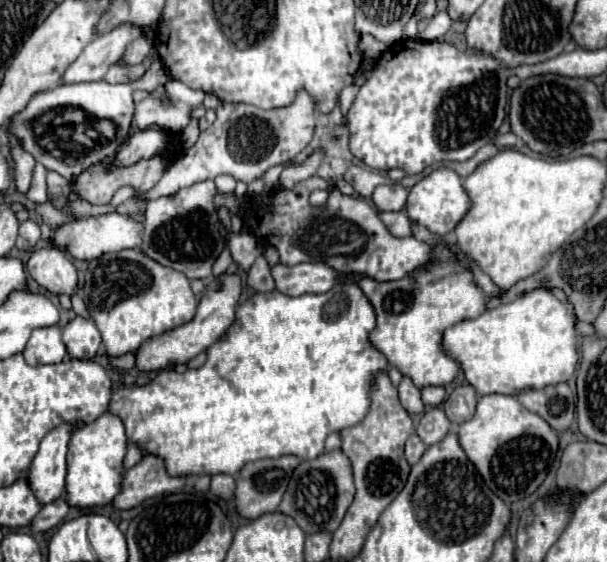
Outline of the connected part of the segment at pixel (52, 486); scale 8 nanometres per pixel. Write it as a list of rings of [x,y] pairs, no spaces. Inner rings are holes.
[[[64,422],[48,432],[30,464],[30,488],[42,504],[52,502],[66,492],[66,456],[70,436],[76,432],[76,428],[76,422]]]

